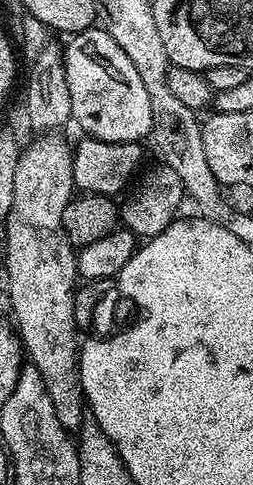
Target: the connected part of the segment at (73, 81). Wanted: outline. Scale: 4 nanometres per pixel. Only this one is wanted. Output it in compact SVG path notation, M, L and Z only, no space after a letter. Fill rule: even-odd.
M92 27L76 33L68 41L71 42L66 42L63 62L65 63L65 79L69 83L71 115L74 124L79 124L87 137L95 137L98 141L142 142L151 132L153 116L150 110L149 94L145 91L145 85L141 83L132 60L102 27Z

